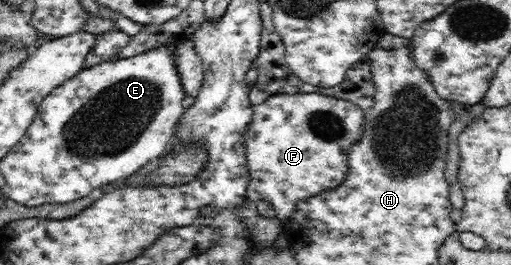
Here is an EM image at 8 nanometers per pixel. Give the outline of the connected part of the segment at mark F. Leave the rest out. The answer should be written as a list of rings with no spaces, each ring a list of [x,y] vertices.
[[[319,92],[271,94],[264,102],[254,106],[250,128],[246,128],[246,134],[244,134],[244,145],[246,145],[246,162],[248,163],[250,173],[250,180],[247,186],[246,194],[247,198],[256,202],[259,200],[269,202],[275,210],[276,218],[281,222],[284,222],[284,220],[290,219],[292,216],[294,216],[293,212],[296,208],[295,204],[299,200],[319,195],[322,191],[336,188],[338,185],[341,185],[343,180],[346,178],[346,173],[348,170],[348,151],[350,150],[350,147],[357,142],[359,136],[361,135],[363,114],[364,111],[357,104]]]

